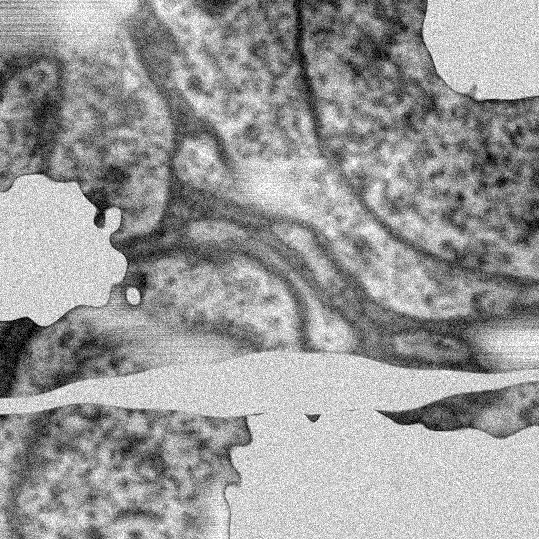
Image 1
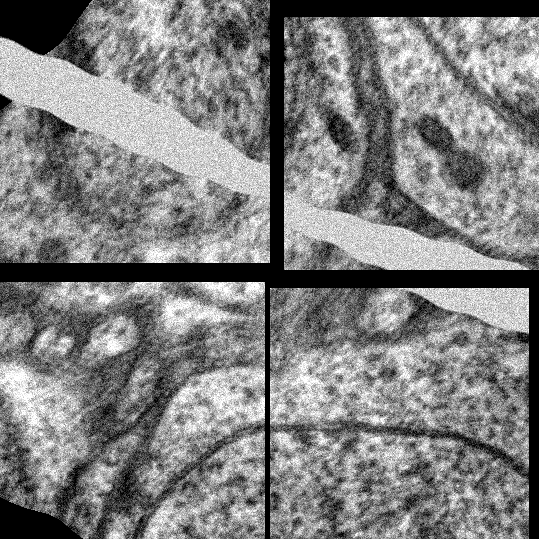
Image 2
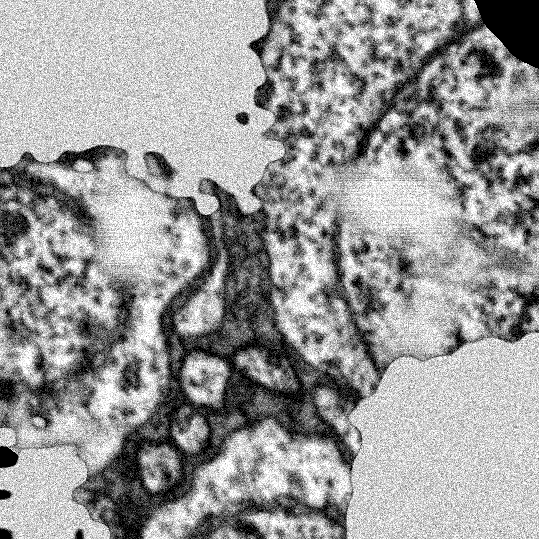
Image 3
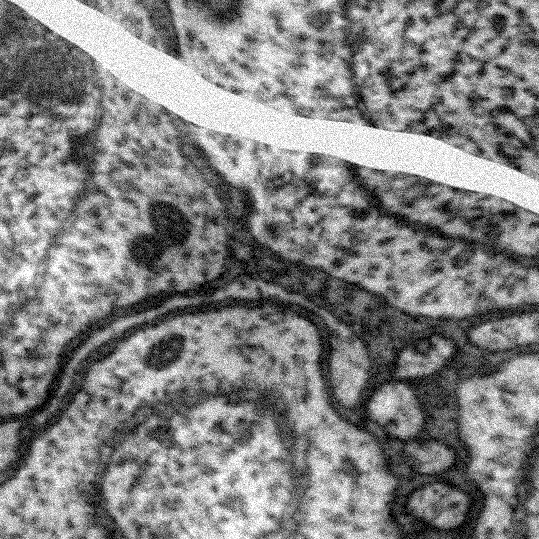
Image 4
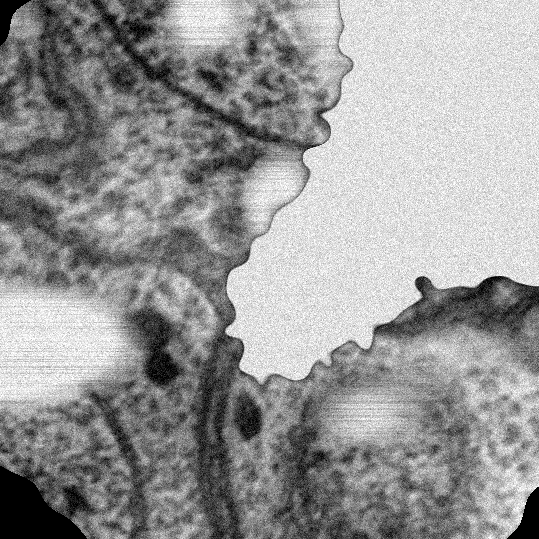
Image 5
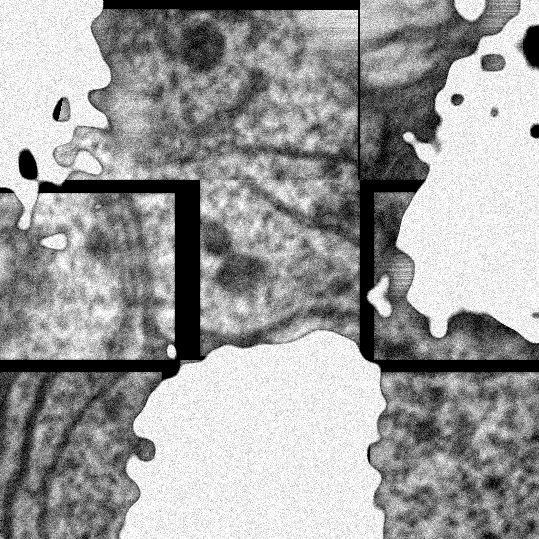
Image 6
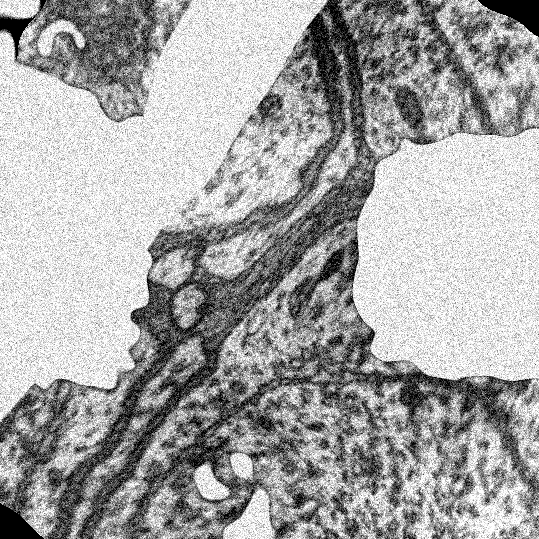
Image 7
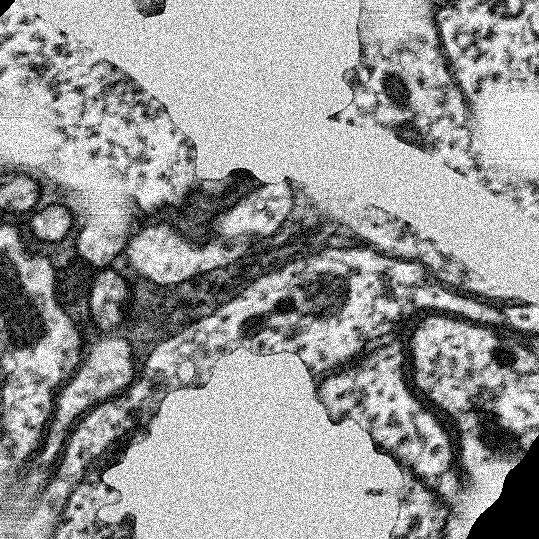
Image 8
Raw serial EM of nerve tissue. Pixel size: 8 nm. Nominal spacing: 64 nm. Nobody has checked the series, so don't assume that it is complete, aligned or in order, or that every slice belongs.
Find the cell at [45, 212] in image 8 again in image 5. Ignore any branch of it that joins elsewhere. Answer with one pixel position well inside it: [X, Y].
[507, 293]

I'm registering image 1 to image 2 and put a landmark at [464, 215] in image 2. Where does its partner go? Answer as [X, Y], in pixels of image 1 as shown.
[151, 169]

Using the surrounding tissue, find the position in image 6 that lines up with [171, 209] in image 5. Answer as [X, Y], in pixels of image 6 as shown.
[256, 36]

